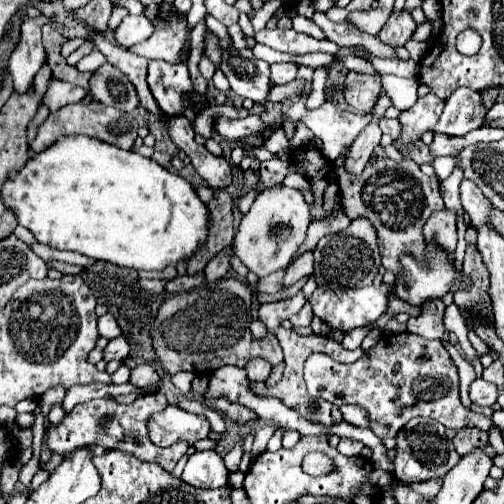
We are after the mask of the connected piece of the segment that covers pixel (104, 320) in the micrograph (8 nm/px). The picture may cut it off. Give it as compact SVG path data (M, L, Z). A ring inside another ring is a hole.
M105 313L99 317L99 335L107 337L107 339L115 339L121 335L121 329L119 329L115 317L111 317L111 313Z

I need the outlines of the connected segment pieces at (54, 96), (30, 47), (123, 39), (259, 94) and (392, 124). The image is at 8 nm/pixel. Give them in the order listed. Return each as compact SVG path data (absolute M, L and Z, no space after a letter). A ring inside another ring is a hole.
M53 77L51 83L49 83L49 89L47 89L45 97L43 97L43 103L49 107L49 111L55 111L55 109L61 109L67 103L81 101L85 95L87 95L87 89L77 87L73 83L59 81L59 79Z
M39 15L39 17L25 17L21 23L19 43L9 57L9 73L13 77L17 93L25 93L31 87L35 73L45 63L45 59L41 59L47 57L45 47L41 43L41 27L45 21L47 19Z
M127 15L113 31L113 37L115 37L115 43L119 43L121 47L131 47L133 43L145 41L151 33L153 33L153 25L149 23L147 17Z
M225 49L221 55L219 69L227 77L231 89L251 101L265 101L269 83L269 63L255 59L251 49Z
M383 119L383 121L381 121L381 131L383 131L385 135L391 135L391 139L401 137L401 125L399 125L397 119Z

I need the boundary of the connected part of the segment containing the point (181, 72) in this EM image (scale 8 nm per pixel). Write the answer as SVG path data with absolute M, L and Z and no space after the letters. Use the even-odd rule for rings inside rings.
M149 61L147 83L157 105L169 117L185 115L185 97L189 99L189 109L195 113L201 113L207 107L195 101L195 87L189 79L185 63L173 65L167 61Z

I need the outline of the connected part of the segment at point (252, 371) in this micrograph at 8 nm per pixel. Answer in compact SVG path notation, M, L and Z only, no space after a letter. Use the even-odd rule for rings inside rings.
M257 357L257 359L251 359L245 365L245 369L249 371L249 379L251 381L265 381L269 377L269 373L271 373L271 363L263 361L261 357Z

